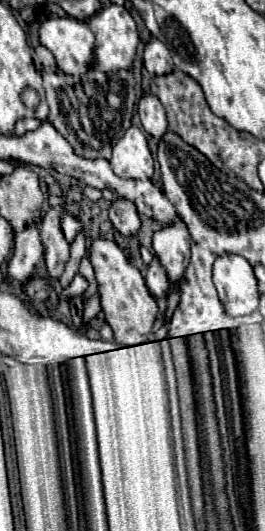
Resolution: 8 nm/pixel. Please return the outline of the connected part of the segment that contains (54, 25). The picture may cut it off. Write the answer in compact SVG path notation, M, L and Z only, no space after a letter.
M50 18L40 26L40 42L54 54L62 72L84 76L94 64L94 34L76 18Z

